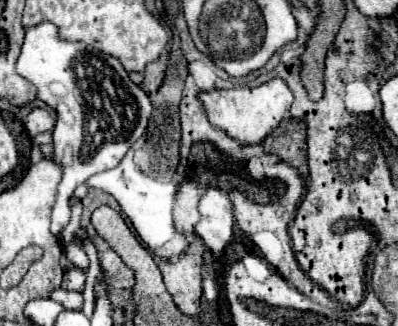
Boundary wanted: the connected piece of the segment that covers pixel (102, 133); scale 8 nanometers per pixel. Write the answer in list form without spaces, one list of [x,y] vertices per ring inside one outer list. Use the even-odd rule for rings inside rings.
[[[42,22],[26,30],[26,38],[16,60],[16,72],[30,80],[38,88],[38,98],[44,100],[58,114],[56,126],[52,130],[52,144],[54,144],[54,162],[62,166],[62,180],[58,184],[58,196],[52,208],[52,226],[50,226],[50,232],[58,234],[70,220],[70,196],[74,188],[84,184],[92,174],[114,168],[124,158],[128,148],[146,132],[152,104],[148,94],[142,92],[142,88],[128,78],[128,72],[114,56],[108,56],[84,42],[62,40],[58,34],[58,26],[52,22]]]

